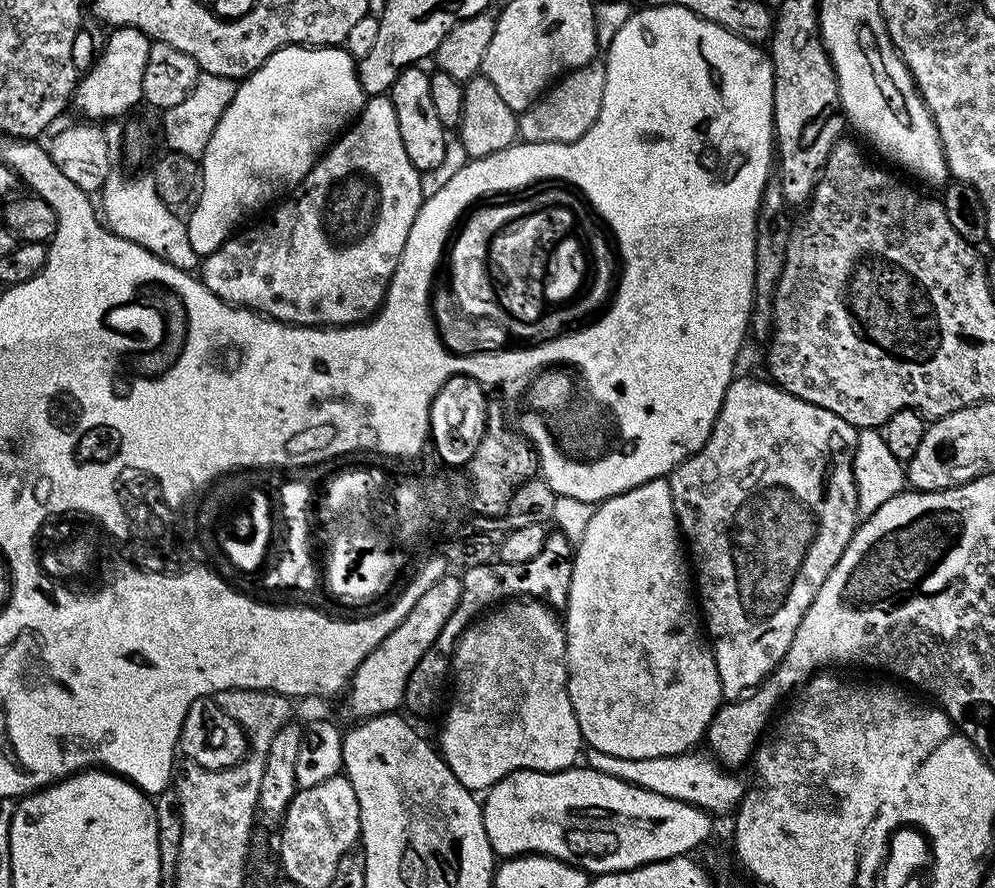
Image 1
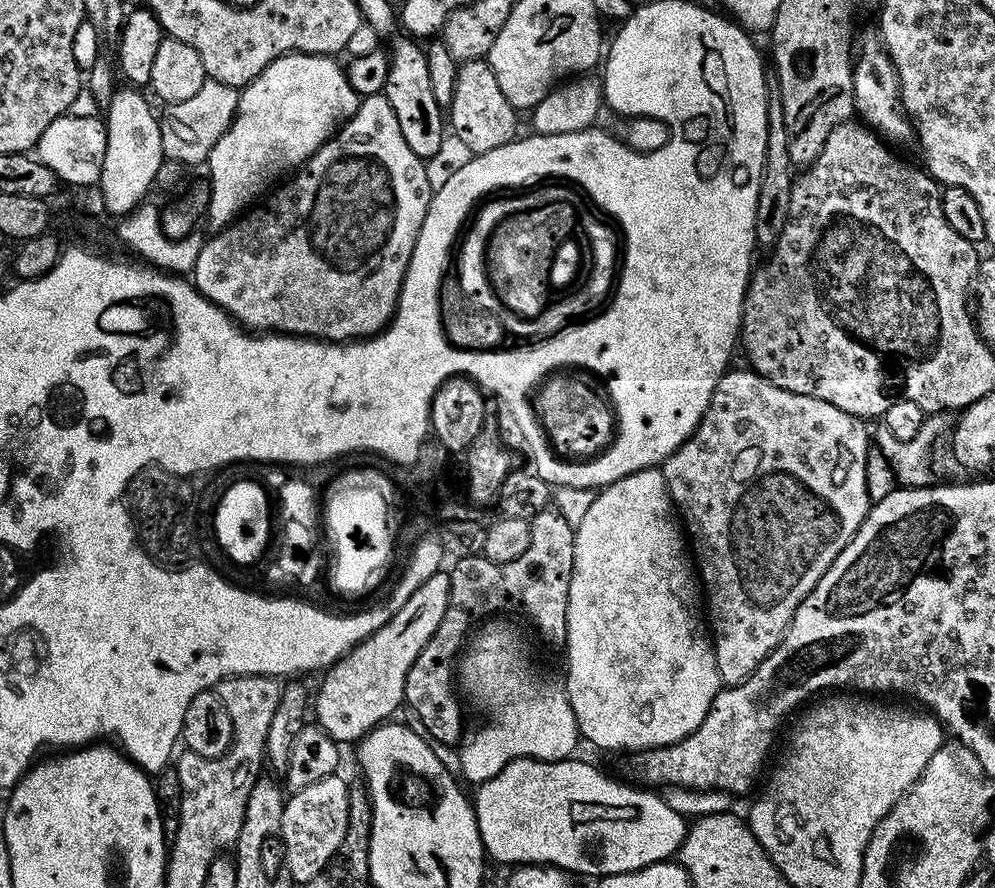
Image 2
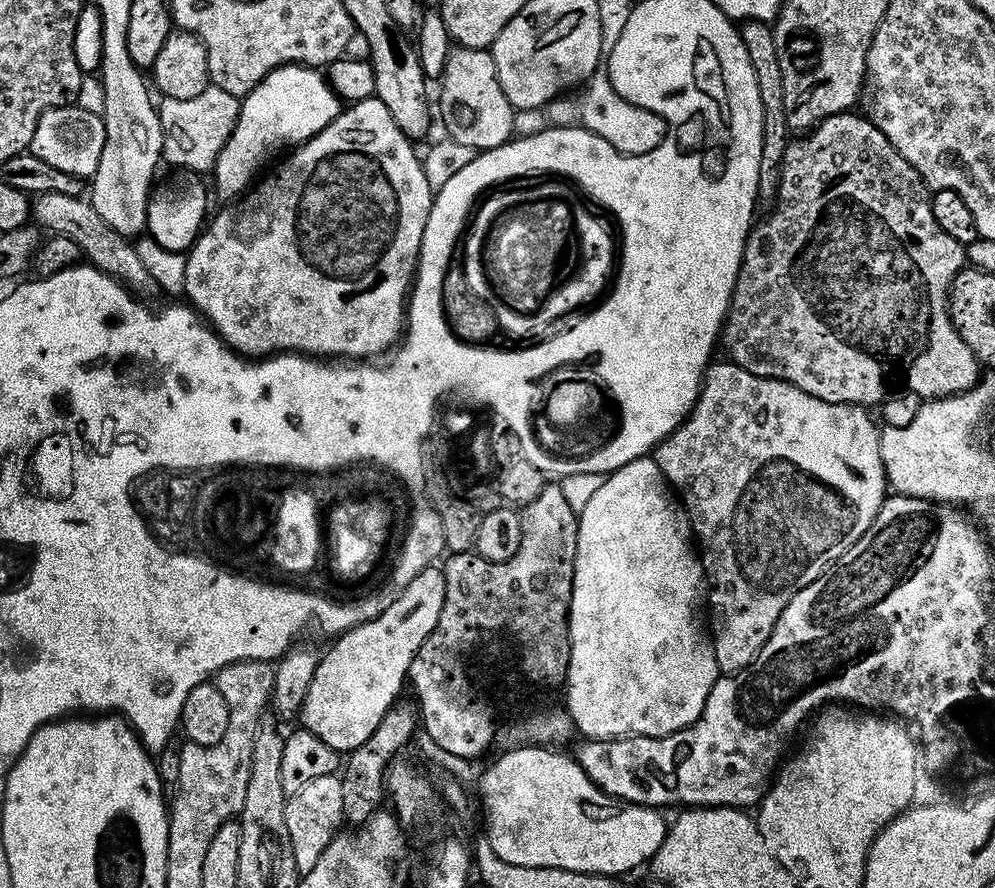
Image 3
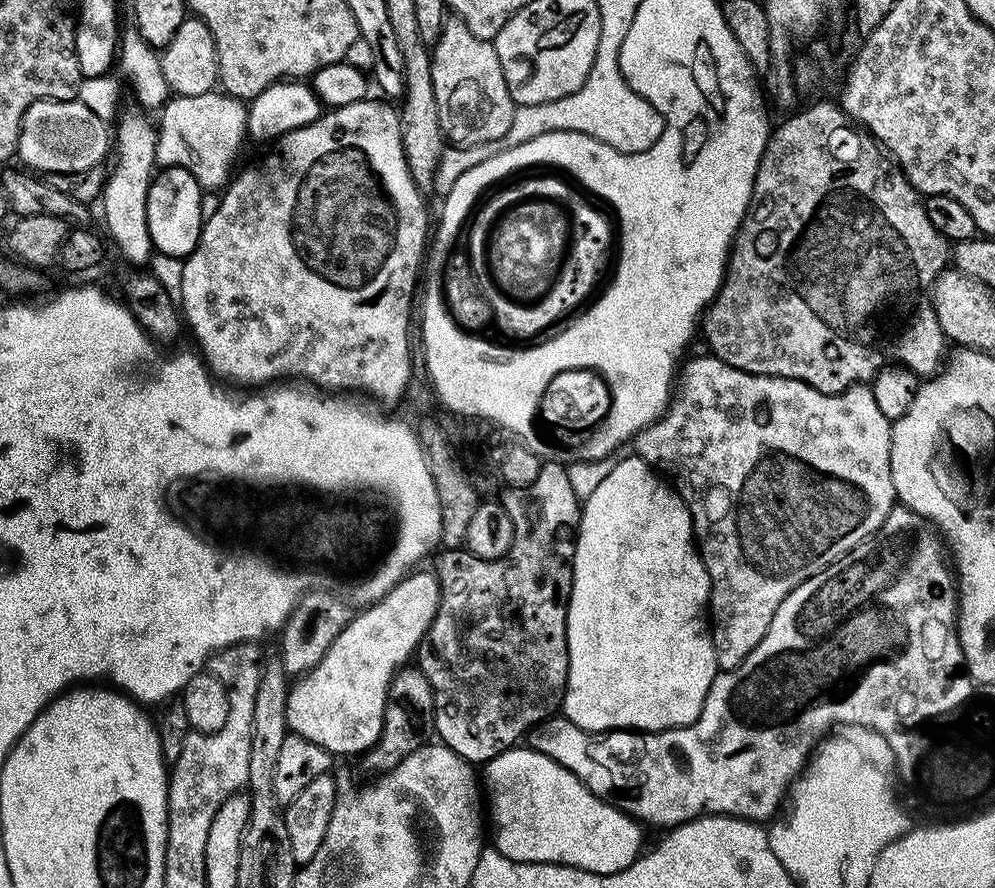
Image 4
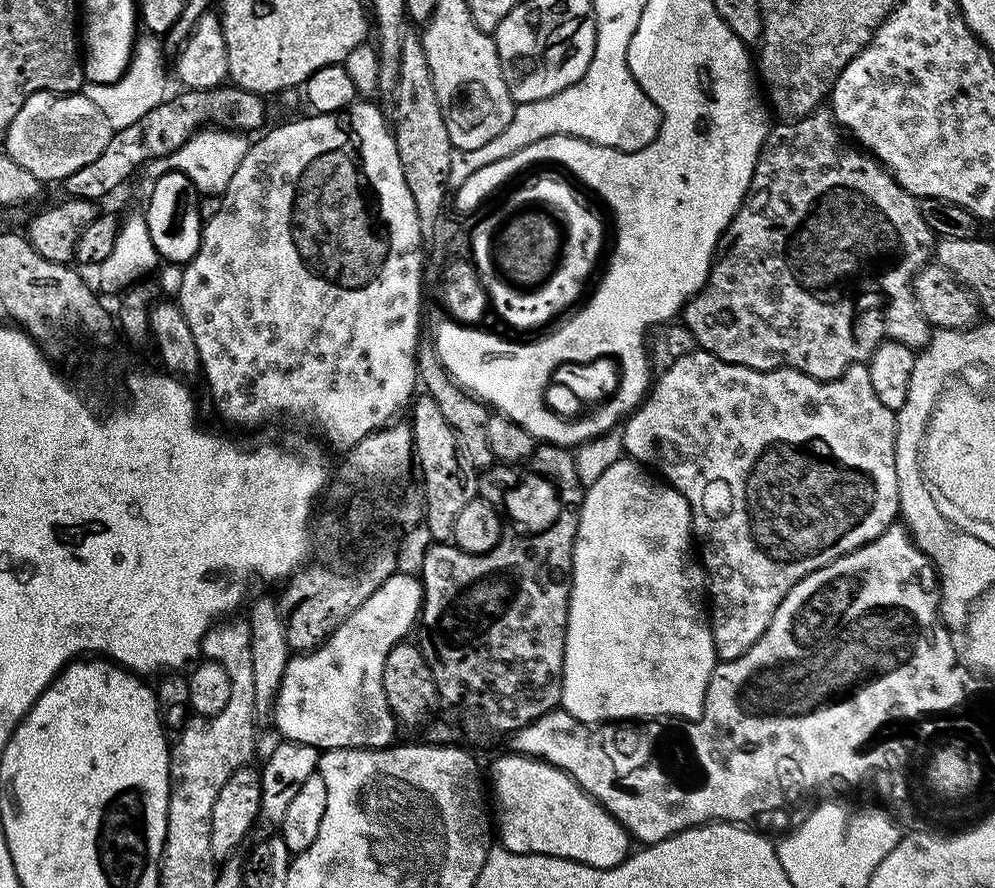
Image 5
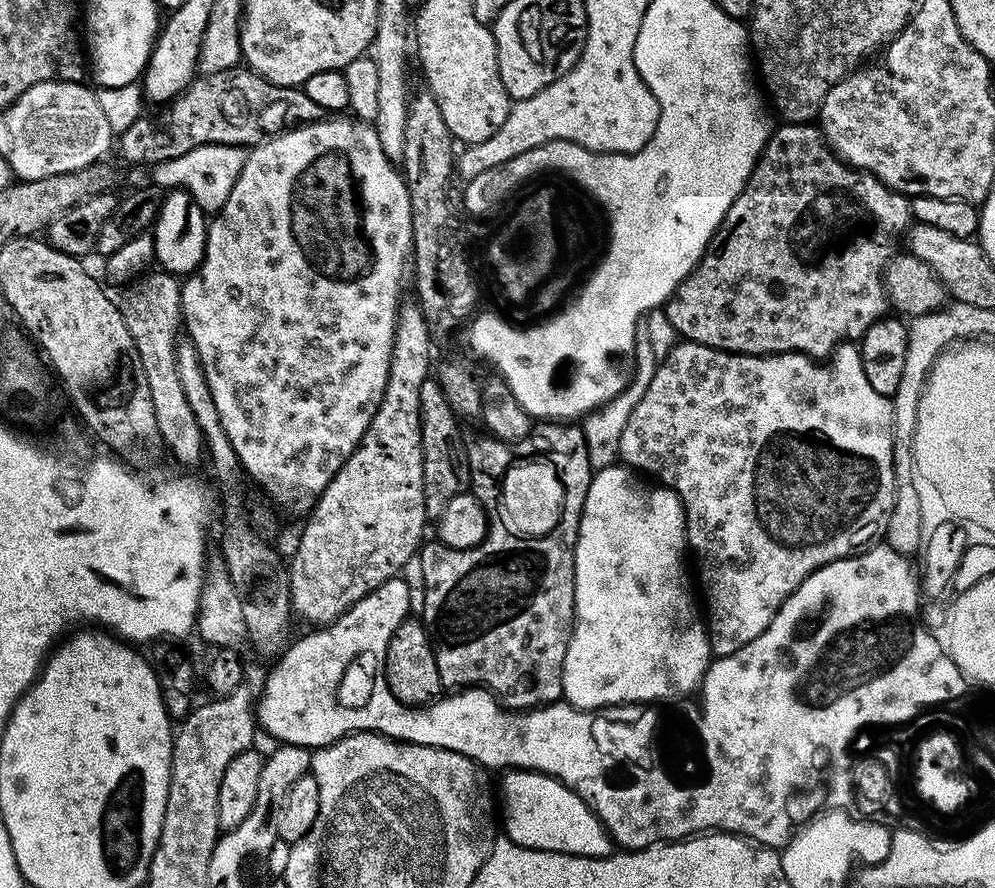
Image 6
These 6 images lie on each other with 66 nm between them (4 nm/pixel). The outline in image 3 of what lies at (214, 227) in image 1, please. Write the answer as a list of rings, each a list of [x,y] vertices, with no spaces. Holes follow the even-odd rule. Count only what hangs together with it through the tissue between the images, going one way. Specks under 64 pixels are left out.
[[[284,64],[281,68],[276,68],[270,74],[266,74],[266,78],[262,78],[262,82],[258,82],[258,86],[254,86],[254,90],[250,90],[247,96],[241,99],[240,113],[234,130],[230,134],[226,146],[222,146],[222,150],[216,156],[215,195],[217,192],[224,202],[235,201],[261,175],[260,167],[275,152],[283,153],[285,150],[309,140],[314,134],[318,134],[326,126],[330,126],[330,122],[334,122],[334,118],[340,111],[342,111],[342,101],[336,91],[328,85],[323,71],[305,68],[302,64]]]

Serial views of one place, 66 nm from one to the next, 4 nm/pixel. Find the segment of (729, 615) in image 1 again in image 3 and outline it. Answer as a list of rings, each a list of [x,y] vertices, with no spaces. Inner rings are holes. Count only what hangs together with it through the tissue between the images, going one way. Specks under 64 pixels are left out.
[[[717,362],[709,363],[708,368],[705,370],[704,383],[700,385],[700,393],[696,399],[696,404],[692,407],[688,417],[685,418],[672,433],[670,433],[667,440],[663,440],[661,444],[656,445],[654,449],[654,459],[656,465],[662,470],[664,479],[667,480],[669,485],[674,489],[675,495],[678,497],[679,503],[682,505],[684,511],[688,513],[688,523],[692,526],[692,535],[695,543],[698,545],[700,563],[704,566],[706,608],[710,613],[710,635],[712,638],[712,649],[716,655],[716,664],[720,668],[721,673],[731,674],[733,672],[741,672],[744,667],[756,659],[756,655],[760,653],[762,646],[770,638],[770,634],[774,630],[774,626],[778,622],[782,610],[786,610],[790,598],[794,598],[794,594],[798,594],[798,590],[810,586],[810,582],[814,582],[819,578],[828,567],[842,558],[842,554],[846,554],[846,550],[850,550],[850,546],[854,546],[858,542],[858,538],[862,538],[862,534],[866,534],[866,530],[874,522],[878,510],[885,502],[886,481],[884,478],[884,467],[882,466],[882,454],[880,453],[880,428],[878,427],[878,424],[875,424],[875,422],[872,421],[872,416],[868,413],[871,411],[869,411],[867,407],[858,404],[831,404],[830,402],[822,402],[818,398],[814,398],[810,394],[798,390],[793,384],[787,384],[781,380],[771,380],[770,378],[755,376],[746,370],[742,370],[738,365],[731,362],[723,362],[724,364],[716,363]]]

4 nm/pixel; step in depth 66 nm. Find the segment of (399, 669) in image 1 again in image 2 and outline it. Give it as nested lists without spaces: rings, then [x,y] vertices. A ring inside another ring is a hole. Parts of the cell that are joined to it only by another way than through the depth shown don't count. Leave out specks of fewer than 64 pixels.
[[[441,570],[426,578],[426,582],[410,594],[408,601],[395,612],[390,622],[386,622],[386,626],[367,636],[361,644],[355,644],[338,663],[323,673],[324,681],[314,692],[314,720],[326,730],[326,734],[330,734],[330,738],[337,742],[359,741],[391,717],[388,716],[392,712],[391,694],[376,692],[376,652],[404,652],[408,640],[429,640],[434,630],[438,630],[438,622],[442,622],[442,614],[446,614],[449,602],[450,575]]]

